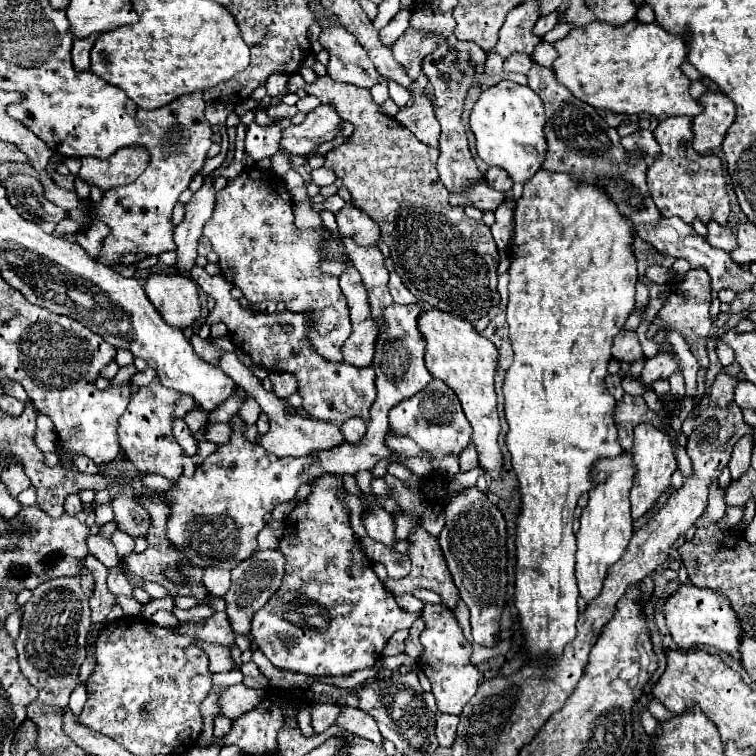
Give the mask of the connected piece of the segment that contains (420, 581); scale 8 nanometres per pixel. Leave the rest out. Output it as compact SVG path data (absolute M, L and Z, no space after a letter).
M418 527L410 537L408 537L408 541L410 541L410 549L408 549L408 555L410 555L410 559L412 559L412 571L410 571L410 575L406 577L406 579L394 580L391 578L387 578L383 584L394 597L398 597L398 593L412 593L414 589L430 589L430 591L434 591L434 593L438 593L440 597L442 597L442 605L444 607L448 607L450 611L454 611L454 607L458 605L458 601L460 601L460 595L458 595L458 589L456 589L456 585L454 585L454 581L452 581L452 575L450 575L450 571L448 571L448 567L446 567L446 561L444 561L444 557L442 557L442 551L440 551L440 545L438 545L438 539L436 537L432 537L430 533L426 533L422 527Z

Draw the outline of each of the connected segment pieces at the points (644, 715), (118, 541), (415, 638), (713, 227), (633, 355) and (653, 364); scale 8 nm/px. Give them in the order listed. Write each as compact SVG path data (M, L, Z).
M647 709L641 711L640 721L646 733L650 736L655 736L655 731L658 727L658 721Z
M114 531L112 535L112 543L116 547L116 553L120 559L126 559L126 555L130 555L134 551L134 539L122 531Z
M416 619L416 623L410 627L410 635L406 639L406 655L412 661L420 661L420 655L422 655L422 643L420 643L422 627L424 627L424 621L422 619Z
M708 223L708 237L706 241L716 247L716 249L724 249L724 251L732 251L736 247L736 237L730 231L728 225L720 225L720 223Z
M622 329L622 331L614 337L612 355L614 355L618 361L626 361L626 363L642 361L642 359L644 359L644 353L642 353L640 341L638 341L638 337L636 337L636 331L624 331L624 329Z
M658 353L656 357L644 361L640 381L646 385L652 385L658 379L668 379L676 369L678 369L678 365L666 353Z

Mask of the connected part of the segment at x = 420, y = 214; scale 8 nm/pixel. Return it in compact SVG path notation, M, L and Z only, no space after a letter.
M324 75L318 77L308 91L316 95L320 103L334 105L344 121L354 123L356 127L354 135L346 143L332 149L326 155L324 165L332 169L336 177L344 183L344 187L350 191L354 207L362 209L362 213L366 213L380 225L382 241L390 247L396 273L402 277L408 291L416 295L420 303L426 303L434 309L452 313L468 321L478 321L484 315L488 315L492 309L496 309L500 303L500 293L496 289L498 263L500 263L498 247L494 243L490 227L484 221L466 217L462 207L452 207L448 203L446 199L448 191L446 189L440 191L442 181L438 179L438 169L436 169L436 159L440 151L430 145L424 145L408 129L400 127L392 117L380 113L380 107L372 101L368 89L354 87L350 83L340 83L330 79L330 75Z

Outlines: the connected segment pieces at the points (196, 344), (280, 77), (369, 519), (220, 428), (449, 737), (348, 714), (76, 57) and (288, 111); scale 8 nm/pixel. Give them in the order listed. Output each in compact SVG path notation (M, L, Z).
M196 333L192 335L190 343L192 343L194 351L196 351L204 361L208 361L208 363L212 363L212 365L216 365L218 357L222 355L222 351L220 351L220 349L216 349L214 345L210 345L206 339L202 339L202 337L200 337L200 335L196 335Z
M273 73L266 81L267 94L272 98L285 90L288 81L286 73Z
M364 503L364 507L368 509L368 515L364 519L364 527L368 531L368 535L374 541L384 543L386 547L394 547L396 543L396 535L394 535L394 519L390 513L386 513L382 507L374 505L374 503Z
M210 423L210 425L204 425L204 439L206 441L222 445L222 443L228 441L228 437L230 437L228 423Z
M446 713L438 715L438 719L436 719L436 737L438 737L438 743L442 747L450 747L450 743L454 743L456 727L458 727L458 717L456 715L446 715Z
M340 707L340 715L336 719L336 723L350 735L358 735L364 737L376 745L384 745L384 739L378 731L378 725L374 723L374 719L370 719L370 715L366 715L366 711L356 709L356 707Z
M88 35L86 39L74 39L72 63L76 69L88 69L90 67L90 49L92 49L96 37L98 35Z
M278 103L276 107L270 107L270 109L268 109L268 115L270 115L270 117L282 117L282 119L290 119L292 115L296 115L296 107L290 107L290 105Z

